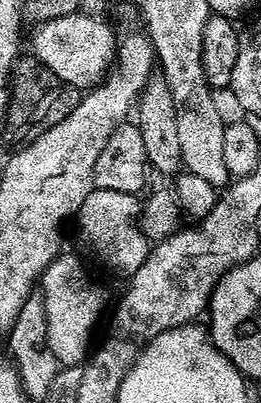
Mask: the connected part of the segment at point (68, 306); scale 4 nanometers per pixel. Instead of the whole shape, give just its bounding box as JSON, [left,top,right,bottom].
[40,251,106,366]

